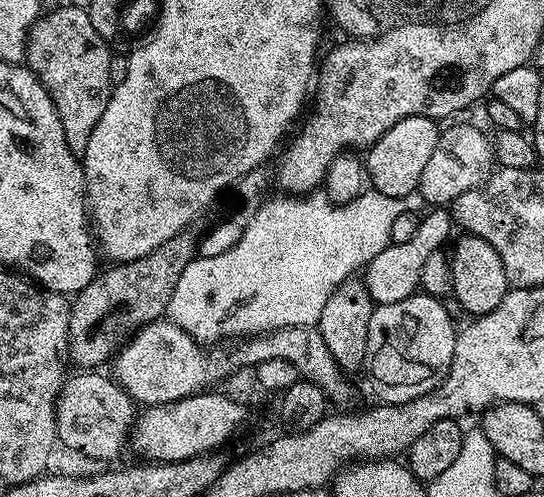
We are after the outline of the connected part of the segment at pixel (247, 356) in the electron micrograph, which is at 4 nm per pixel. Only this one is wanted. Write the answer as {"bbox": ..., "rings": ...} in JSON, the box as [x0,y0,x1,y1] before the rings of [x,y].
{"bbox":[112,318,353,406],"rings":[[[168,318],[145,324],[129,337],[112,357],[112,375],[125,393],[141,406],[182,400],[220,385],[217,384],[220,380],[227,379],[240,368],[253,370],[258,364],[272,360],[291,362],[298,377],[315,382],[315,386],[322,388],[334,405],[348,405],[345,403],[353,396],[352,386],[345,381],[348,379],[343,375],[335,358],[331,358],[327,342],[323,342],[323,334],[312,324],[283,326],[274,332],[261,332],[252,338],[233,338],[222,343],[225,344],[222,348],[209,349],[201,345],[204,343],[198,337],[187,334]]]}

